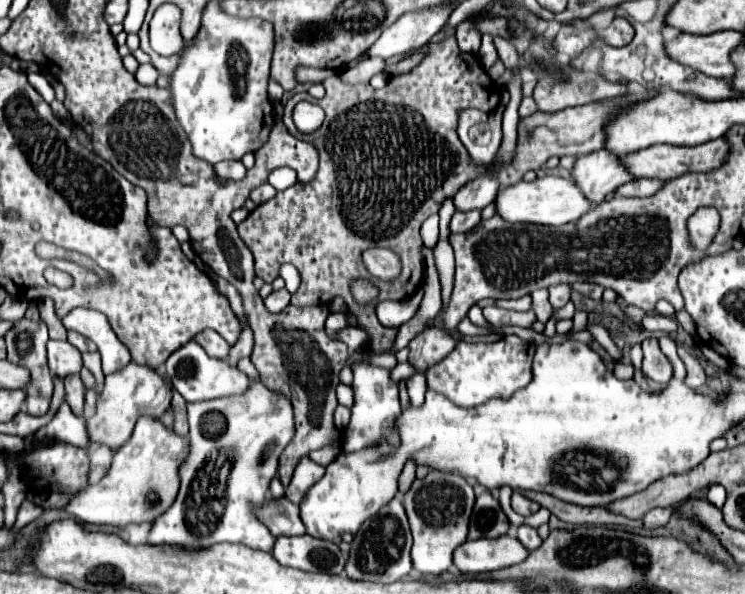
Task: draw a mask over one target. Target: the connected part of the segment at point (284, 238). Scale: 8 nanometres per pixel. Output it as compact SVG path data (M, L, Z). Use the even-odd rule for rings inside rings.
M448 37L448 39L444 39L442 43L428 45L428 49L430 49L430 53L422 59L422 63L420 63L418 67L414 67L410 73L390 77L390 81L388 81L388 85L386 85L384 89L372 89L368 83L366 83L366 85L344 85L344 83L340 83L338 77L330 77L330 79L324 81L326 97L324 97L322 101L320 101L320 99L316 101L310 93L294 93L294 95L288 99L288 103L284 105L284 117L282 117L282 121L284 121L284 125L288 127L288 131L290 131L294 137L298 137L298 139L308 137L308 139L316 145L316 149L320 151L320 171L318 171L316 179L314 179L312 183L308 183L308 185L292 185L292 187L288 187L288 189L284 189L284 191L278 191L270 201L258 205L258 207L250 212L250 215L238 225L238 233L240 233L242 241L246 243L246 247L248 247L248 249L252 251L252 255L254 255L254 261L256 261L256 275L258 275L258 277L262 277L266 283L272 283L272 281L278 277L280 265L282 265L282 263L292 263L292 265L300 271L300 277L302 277L300 289L292 295L292 305L298 305L298 307L306 307L306 305L330 305L334 297L342 297L342 299L346 301L348 309L358 317L360 327L366 329L366 331L370 333L370 337L372 337L370 347L372 347L376 353L388 351L394 344L398 331L398 329L390 329L378 323L376 313L374 313L376 303L378 303L378 301L384 301L384 299L406 299L406 297L410 297L412 293L416 293L418 285L422 283L422 275L424 275L424 257L422 257L422 239L420 239L420 225L422 225L422 221L424 221L426 217L430 217L432 213L436 213L446 197L454 195L462 185L466 185L468 181L472 181L474 177L478 177L478 175L484 171L484 167L478 169L478 167L474 167L474 165L470 163L468 151L464 149L462 141L458 139L458 133L456 133L456 127L458 127L458 109L466 109L466 107L470 109L470 107L474 107L474 109L490 111L490 109L496 109L498 103L500 103L500 89L498 89L498 85L490 79L490 75L484 71L482 63L478 61L478 55L462 53L462 51L458 49L456 37ZM298 101L318 103L318 105L324 109L324 113L326 113L326 119L324 119L322 127L320 127L318 131L314 131L312 135L300 133L300 131L294 127L294 123L292 123L292 109L294 109L294 105L296 105ZM366 247L388 247L388 249L396 251L396 253L402 257L402 275L400 275L398 279L394 279L390 285L384 283L384 281L374 281L374 283L380 283L380 285L378 285L378 289L380 289L378 297L376 297L372 303L360 305L360 303L354 299L352 291L350 291L350 283L356 281L356 279L372 279L372 277L368 275L368 271L364 269L364 265L362 265L362 251L364 251Z

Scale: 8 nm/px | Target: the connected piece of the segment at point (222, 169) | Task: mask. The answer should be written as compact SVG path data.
M224 161L224 163L218 163L214 167L216 175L220 179L234 179L234 181L240 181L244 175L246 175L246 167L242 165L242 161Z

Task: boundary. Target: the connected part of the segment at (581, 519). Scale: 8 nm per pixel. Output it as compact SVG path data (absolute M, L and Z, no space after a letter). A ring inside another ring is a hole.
M526 491L528 499L538 501L542 507L546 507L552 515L556 515L560 521L570 525L630 525L630 527L642 527L642 521L630 521L622 515L614 515L602 507L578 507L564 503L548 493L536 493Z

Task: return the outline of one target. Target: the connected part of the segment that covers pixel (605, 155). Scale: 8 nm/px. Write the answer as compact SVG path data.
M606 149L578 157L572 175L590 201L600 203L616 187L632 181L632 177L622 169L622 165L618 165L618 161L622 161L622 155L610 153Z

